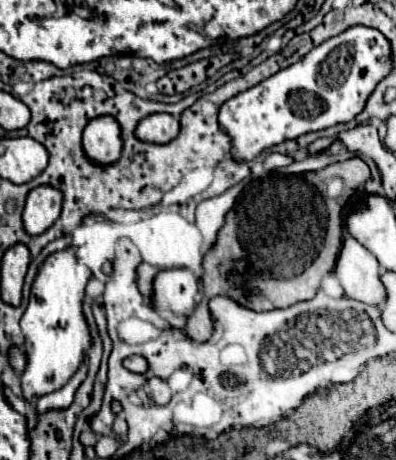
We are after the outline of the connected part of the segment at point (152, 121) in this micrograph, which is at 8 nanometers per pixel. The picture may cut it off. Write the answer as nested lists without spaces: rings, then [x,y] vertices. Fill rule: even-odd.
[[[151,114],[137,124],[135,136],[147,144],[167,144],[179,134],[179,120],[171,114]]]

